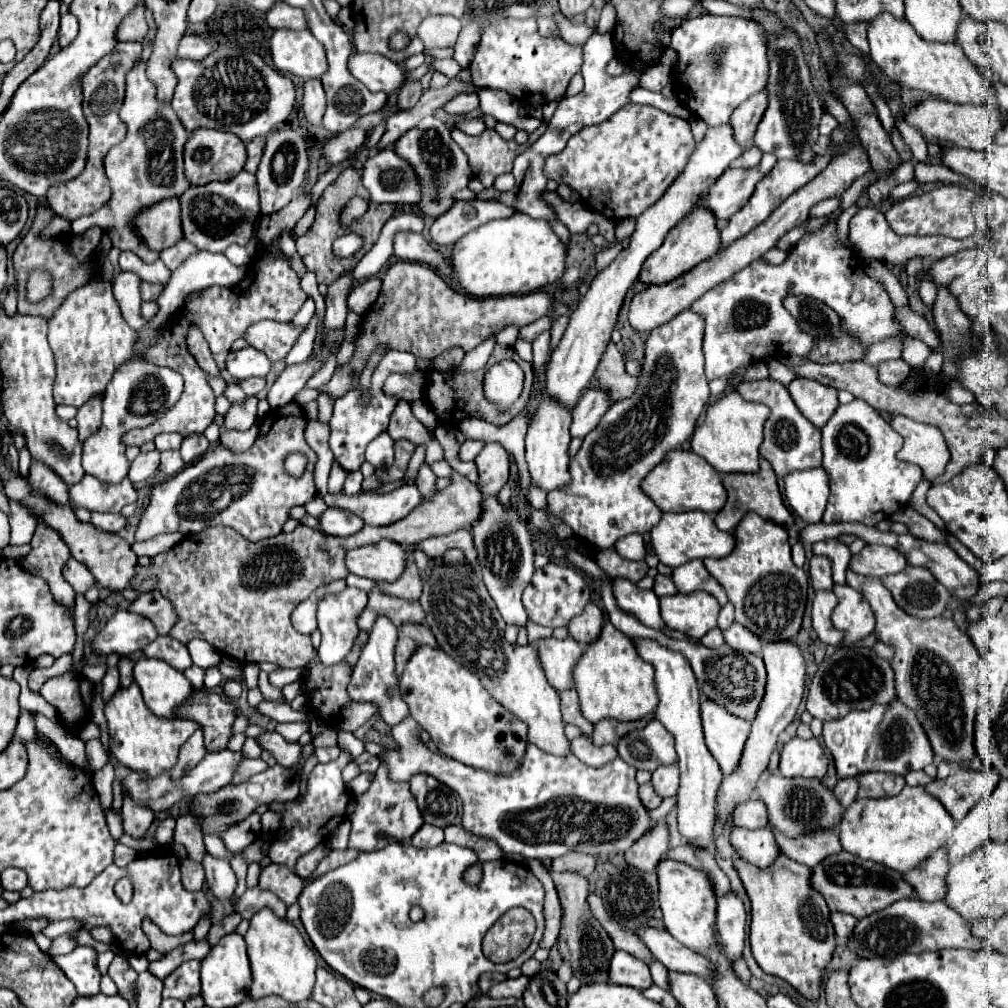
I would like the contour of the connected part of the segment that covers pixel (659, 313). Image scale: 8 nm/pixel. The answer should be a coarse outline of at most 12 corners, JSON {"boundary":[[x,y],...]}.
{"boundary":[[862,146],[834,158],[760,226],[630,302],[650,332],[758,260],[870,168]]}

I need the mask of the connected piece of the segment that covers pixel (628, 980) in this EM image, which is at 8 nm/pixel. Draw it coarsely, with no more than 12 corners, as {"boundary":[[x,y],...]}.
{"boundary":[[622,950],[610,962],[610,982],[646,990],[644,962]]}

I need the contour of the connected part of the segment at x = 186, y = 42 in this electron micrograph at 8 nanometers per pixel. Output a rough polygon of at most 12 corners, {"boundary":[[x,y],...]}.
{"boundary":[[184,36],[178,58],[202,60],[214,48],[198,36]]}

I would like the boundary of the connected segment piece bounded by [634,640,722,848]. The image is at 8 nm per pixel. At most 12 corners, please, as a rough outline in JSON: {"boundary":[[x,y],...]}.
{"boundary":[[634,640],[656,670],[656,720],[676,740],[678,830],[714,848],[722,772],[690,662]]}

